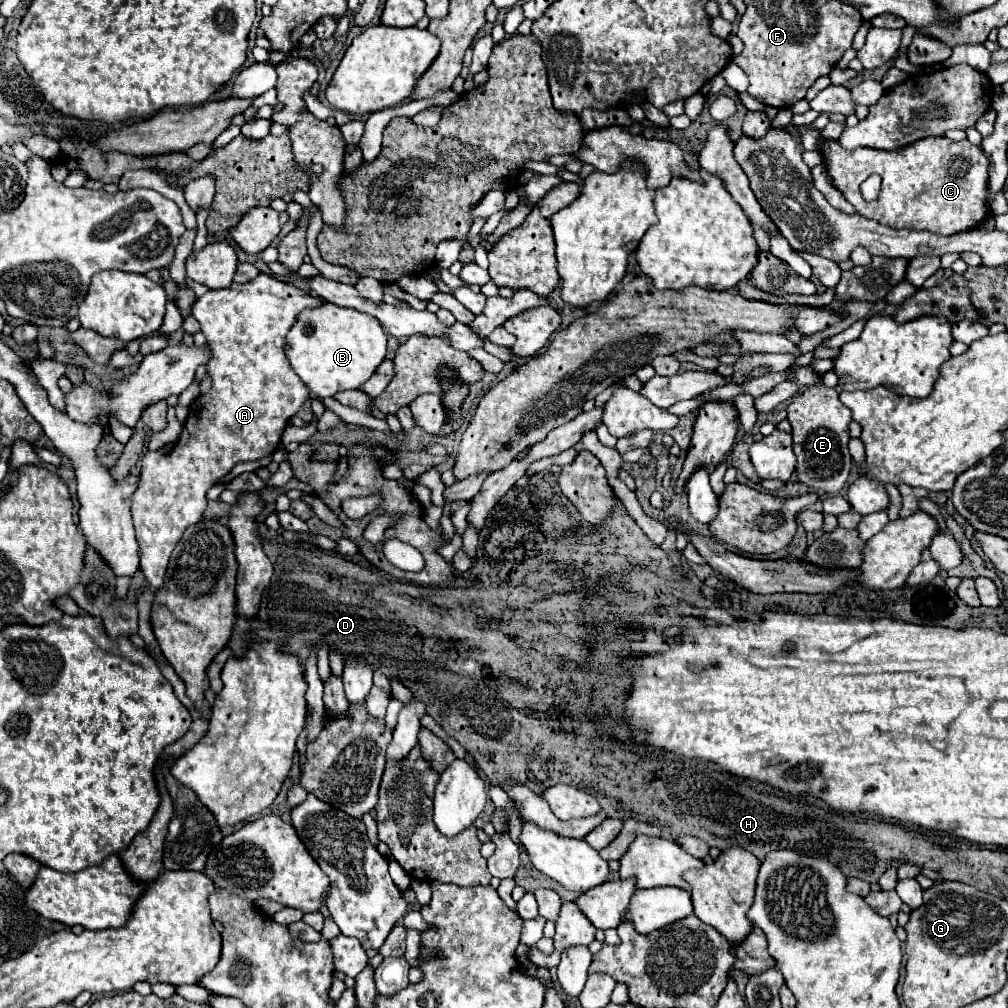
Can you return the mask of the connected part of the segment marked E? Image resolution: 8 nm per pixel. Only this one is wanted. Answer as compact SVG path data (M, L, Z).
M823 384L811 386L797 396L793 396L787 406L787 420L791 424L793 452L797 456L797 480L817 492L837 494L845 486L851 470L851 454L847 450L849 442L849 422L851 410L839 400L835 388L825 388Z

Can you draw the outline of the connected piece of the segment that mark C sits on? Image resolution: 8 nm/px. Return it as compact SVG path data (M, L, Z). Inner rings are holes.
M945 136L923 138L907 148L901 148L899 152L883 152L871 148L857 148L855 152L847 152L839 146L839 142L829 140L823 142L819 150L825 156L831 184L843 192L843 196L861 216L867 216L883 226L929 230L941 236L951 236L963 230L979 228L989 216L989 160L983 150L969 140L951 142ZM873 172L883 178L881 194L877 200L865 202L859 186Z

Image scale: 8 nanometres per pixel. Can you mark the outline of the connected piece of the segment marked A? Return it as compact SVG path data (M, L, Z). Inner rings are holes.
M259 274L255 280L245 284L231 284L221 290L209 290L203 294L195 306L193 316L201 324L201 332L207 338L211 348L211 360L207 364L207 372L213 378L211 392L199 396L189 406L189 418L183 426L181 438L171 454L161 452L145 452L143 456L143 470L141 470L141 484L131 496L131 512L135 522L137 540L141 544L141 570L151 586L161 588L165 580L165 570L169 564L169 556L179 542L181 534L187 526L201 520L203 510L207 508L205 492L237 462L259 460L269 456L277 450L281 442L281 434L287 426L287 420L297 414L301 404L309 398L307 386L295 376L293 368L287 364L285 356L285 336L295 324L295 316L303 308L319 306L319 298L307 290L301 290L293 284L281 282L269 274Z

